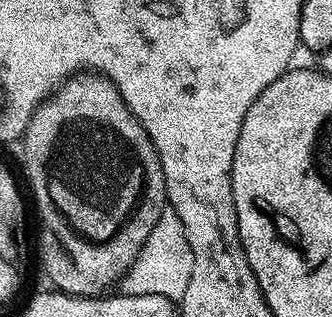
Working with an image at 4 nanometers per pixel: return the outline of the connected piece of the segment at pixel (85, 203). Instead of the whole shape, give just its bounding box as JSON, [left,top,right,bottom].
[29,115,147,239]

